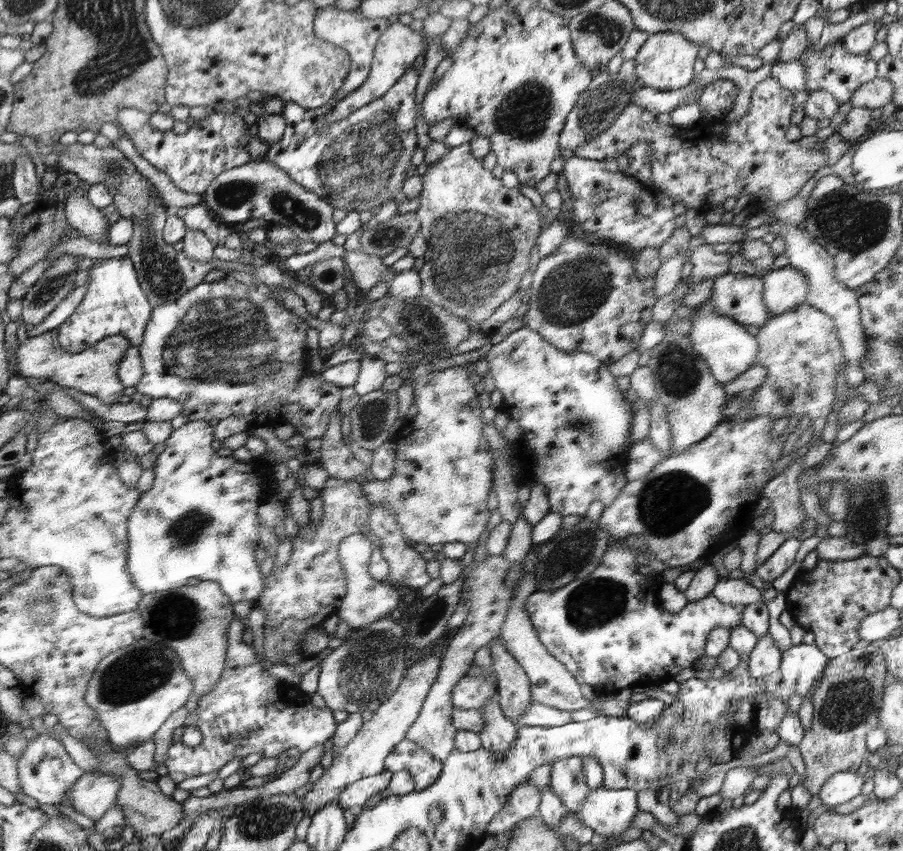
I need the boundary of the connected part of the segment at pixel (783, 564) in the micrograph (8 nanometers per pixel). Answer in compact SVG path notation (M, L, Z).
M793 537L786 539L766 562L756 567L755 572L763 582L772 583L794 564L794 558L800 545L801 540Z

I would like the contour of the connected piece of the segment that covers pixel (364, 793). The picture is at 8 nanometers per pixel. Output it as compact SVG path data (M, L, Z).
M384 772L360 779L348 785L338 796L338 803L342 808L350 806L364 806L372 796L378 796L384 792L388 783L391 781L391 772Z

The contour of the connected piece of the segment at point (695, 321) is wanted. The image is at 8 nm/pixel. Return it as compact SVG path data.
M708 300L698 309L692 309L689 320L691 321L691 329L687 337L696 354L704 359L712 376L720 384L732 382L732 379L738 378L755 364L759 349L756 337L748 332L745 325L736 322L729 316L717 313Z

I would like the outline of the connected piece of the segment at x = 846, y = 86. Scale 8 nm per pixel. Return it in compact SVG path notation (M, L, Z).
M843 40L832 42L820 52L812 53L803 65L807 72L805 95L815 90L825 90L834 96L839 105L850 102L855 90L877 77L877 62L864 55L850 54L844 47Z

